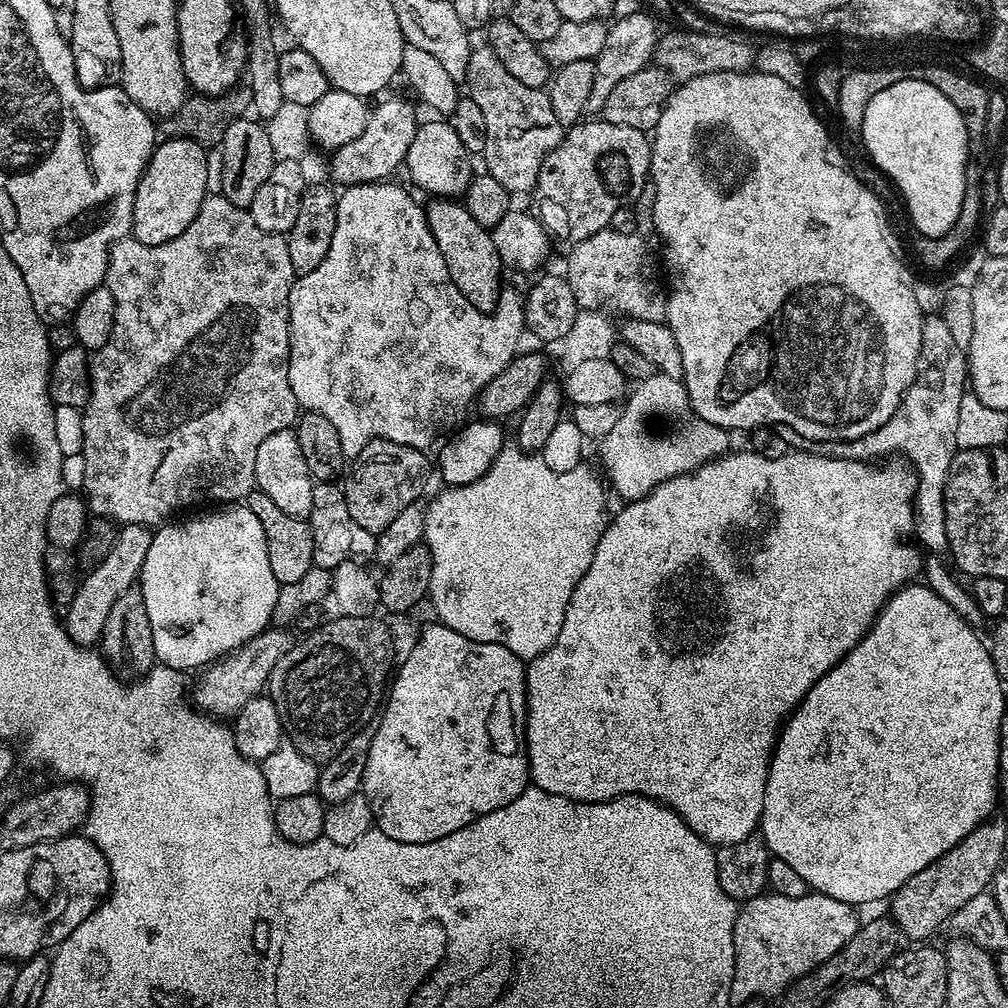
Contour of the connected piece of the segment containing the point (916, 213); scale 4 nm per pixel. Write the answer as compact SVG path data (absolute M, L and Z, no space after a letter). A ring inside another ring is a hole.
M902 79L894 82L894 86L886 86L886 90L878 90L878 94L874 94L874 98L870 98L858 132L859 135L864 135L864 148L868 151L869 158L896 183L896 188L900 191L905 206L908 207L908 216L912 219L913 226L917 228L915 231L921 236L931 238L941 236L951 230L954 222L958 222L958 210L962 210L962 198L966 190L966 162L968 161L968 128L964 125L964 119L958 110L958 106L954 106L954 102L950 102L950 98L946 98L946 94L942 94L942 90L930 86L928 80Z

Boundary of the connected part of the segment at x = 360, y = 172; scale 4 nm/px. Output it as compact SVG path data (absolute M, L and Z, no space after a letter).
M400 96L382 101L377 108L373 107L369 111L366 130L362 130L362 134L358 134L354 142L346 142L346 146L331 153L333 176L331 179L340 186L387 181L391 177L388 175L405 163L417 127L416 108L410 101L403 100Z

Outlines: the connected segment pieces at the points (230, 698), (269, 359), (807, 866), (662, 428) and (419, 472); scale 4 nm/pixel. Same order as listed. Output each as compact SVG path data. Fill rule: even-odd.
M276 626L269 627L259 632L255 638L246 642L241 648L237 648L235 652L229 652L216 663L207 665L199 673L201 676L196 684L195 707L216 718L235 717L236 713L242 710L242 706L250 702L250 698L259 696L265 691L268 675L272 672L273 666L293 646L294 636L291 631L289 632Z
M219 194L205 196L194 222L190 222L178 238L170 238L170 242L162 242L162 246L146 246L131 238L112 245L104 284L110 294L114 294L114 330L110 330L106 346L95 349L91 357L92 389L80 420L80 436L84 439L82 496L92 516L104 516L117 526L159 526L175 517L179 508L188 508L203 500L240 502L257 491L254 461L258 458L258 446L262 446L270 434L292 428L298 419L298 405L288 377L288 295L296 277L287 239L281 233L261 230L248 209L234 206L234 202Z
M909 582L903 588L898 589L891 596L880 613L876 615L876 621L862 639L854 646L854 650L850 650L842 657L837 664L822 678L818 678L818 682L814 682L814 686L806 693L802 703L796 708L795 712L788 717L782 728L783 739L796 740L800 739L800 772L780 772L776 770L769 771L768 774L768 791L766 793L766 828L768 824L769 841L776 840L776 848L774 852L775 859L787 862L789 866L802 878L806 878L809 889L814 892L821 892L824 896L830 898L838 898L838 902L846 902L853 906L861 906L860 904L872 904L875 900L887 901L896 895L896 891L903 886L910 878L914 878L914 874L918 874L918 870L926 870L926 866L930 866L930 862L934 862L938 858L942 858L942 854L946 854L946 850L950 850L954 846L958 846L958 842L962 842L962 838L970 835L980 824L985 823L993 815L992 807L996 804L996 779L1002 776L1000 767L998 766L998 726L1002 722L1002 718L1006 714L1004 708L1004 688L1005 685L1000 679L1000 675L994 670L994 662L992 654L987 643L980 641L979 631L971 624L964 622L963 618L954 612L953 607L949 603L944 602L942 598L927 587L924 582Z
M657 372L655 376L639 381L623 401L618 423L610 430L610 434L606 434L606 438L598 442L600 464L604 467L603 475L606 480L608 475L607 483L610 488L612 483L612 488L621 496L621 501L641 500L662 482L675 476L684 476L687 472L693 472L696 468L707 464L709 460L725 455L730 448L728 436L730 436L729 429L719 428L706 422L692 409L683 380L675 380Z
M372 440L351 461L342 480L346 506L354 522L362 530L380 533L406 510L406 506L417 503L424 492L424 483L428 480L428 460L423 451L410 446L402 446L389 440Z

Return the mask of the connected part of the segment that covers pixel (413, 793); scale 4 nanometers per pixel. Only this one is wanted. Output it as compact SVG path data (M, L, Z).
M443 622L428 624L420 632L416 645L408 652L404 661L399 661L394 675L390 680L390 687L386 692L386 699L382 704L382 711L378 716L377 734L370 745L369 758L366 759L362 795L370 802L370 810L375 827L382 834L394 838L398 842L410 842L421 844L422 842L434 842L438 838L446 838L446 834L454 834L454 830L462 830L473 824L478 818L514 802L518 794L522 794L530 784L528 771L528 745L524 742L524 719L528 713L528 699L526 698L526 686L524 674L525 661L518 659L506 646L491 644L490 642L474 642L458 630L450 630Z

